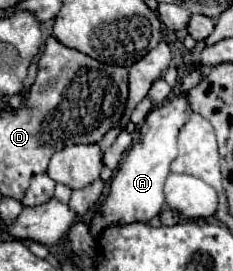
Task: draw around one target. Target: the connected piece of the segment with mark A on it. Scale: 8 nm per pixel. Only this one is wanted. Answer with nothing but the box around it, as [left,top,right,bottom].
[92,95,190,237]

